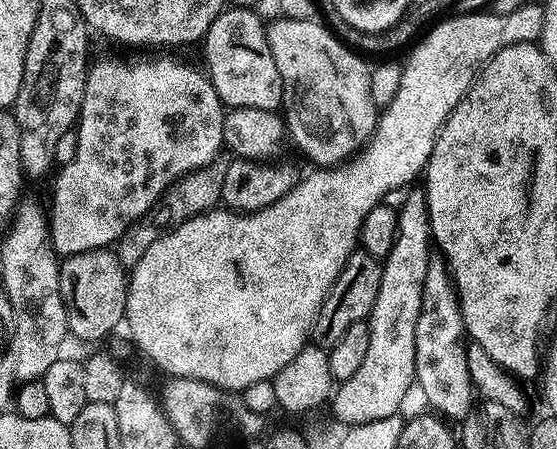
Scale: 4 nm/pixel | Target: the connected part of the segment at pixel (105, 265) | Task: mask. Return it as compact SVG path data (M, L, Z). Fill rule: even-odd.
M110 248L84 250L80 254L65 257L58 265L60 294L66 307L70 327L69 335L78 340L102 340L117 324L123 323L126 314L126 293L128 291L128 268L120 262L117 251Z

